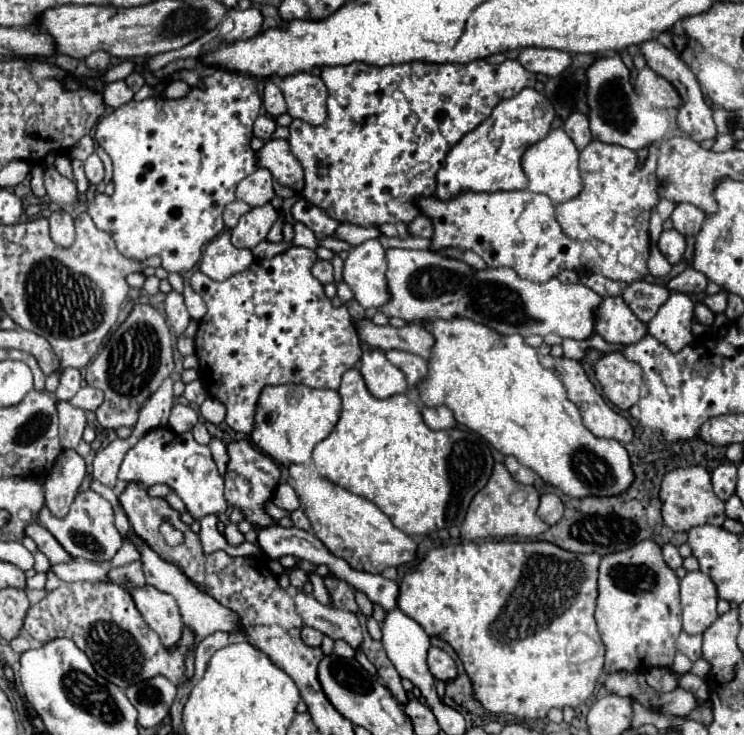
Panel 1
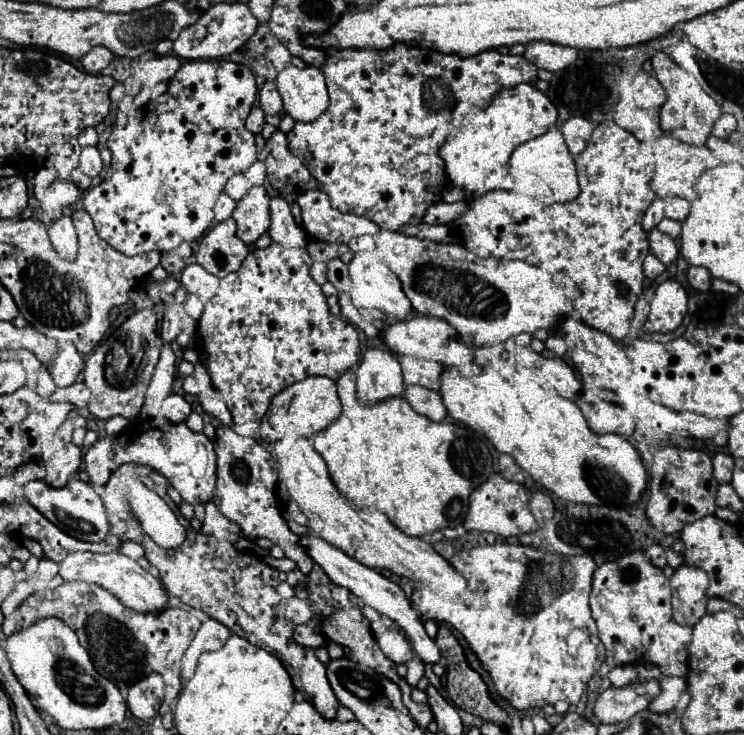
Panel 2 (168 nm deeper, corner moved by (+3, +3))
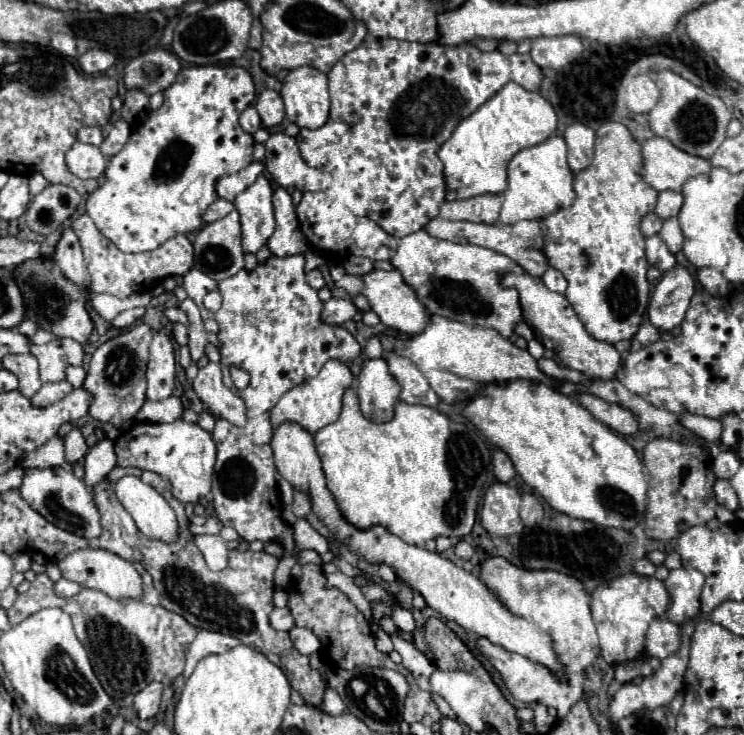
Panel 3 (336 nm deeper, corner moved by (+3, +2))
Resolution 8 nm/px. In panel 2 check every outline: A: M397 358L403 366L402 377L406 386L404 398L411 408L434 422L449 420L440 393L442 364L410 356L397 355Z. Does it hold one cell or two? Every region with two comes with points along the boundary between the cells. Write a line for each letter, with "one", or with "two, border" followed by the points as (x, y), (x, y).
A: two, border (406, 386), (418, 384), (439, 391)

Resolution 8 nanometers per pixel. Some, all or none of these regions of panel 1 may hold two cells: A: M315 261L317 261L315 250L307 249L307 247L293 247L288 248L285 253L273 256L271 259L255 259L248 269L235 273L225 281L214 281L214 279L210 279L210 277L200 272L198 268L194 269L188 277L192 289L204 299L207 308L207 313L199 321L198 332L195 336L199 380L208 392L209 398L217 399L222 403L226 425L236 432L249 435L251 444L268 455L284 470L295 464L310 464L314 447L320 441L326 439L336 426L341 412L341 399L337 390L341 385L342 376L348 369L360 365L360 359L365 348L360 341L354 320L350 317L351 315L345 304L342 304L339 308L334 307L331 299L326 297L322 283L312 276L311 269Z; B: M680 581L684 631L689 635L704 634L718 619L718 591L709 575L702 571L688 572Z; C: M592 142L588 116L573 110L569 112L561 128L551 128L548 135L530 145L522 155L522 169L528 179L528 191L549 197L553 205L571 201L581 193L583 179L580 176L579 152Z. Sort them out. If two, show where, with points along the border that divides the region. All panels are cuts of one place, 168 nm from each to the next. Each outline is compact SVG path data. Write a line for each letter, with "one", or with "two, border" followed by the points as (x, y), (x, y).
A: two, border (336, 390), (293, 382), (267, 384), (257, 397), (249, 434)
B: one
C: two, border (562, 126), (570, 139), (579, 151)

